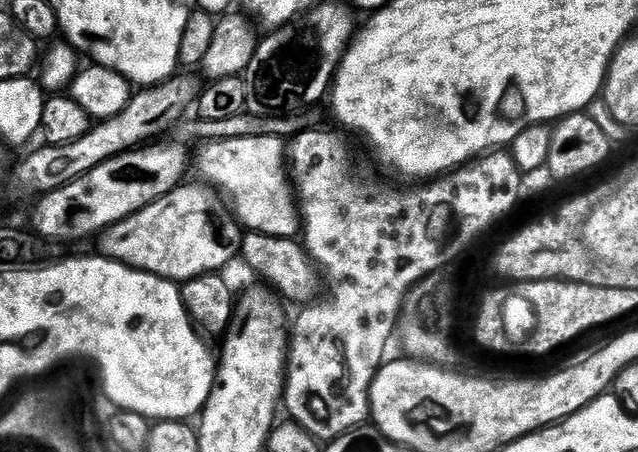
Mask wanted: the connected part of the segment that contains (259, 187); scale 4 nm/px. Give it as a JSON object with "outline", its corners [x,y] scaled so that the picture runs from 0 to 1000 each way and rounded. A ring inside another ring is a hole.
{"outline":[[[384,301],[371,310],[326,314],[313,332],[318,334],[312,341],[312,376],[326,394],[320,396],[335,418],[354,431],[370,485],[392,515],[414,518],[423,527],[462,527],[470,515],[472,467],[453,392],[453,332],[445,308],[428,301]]]}

